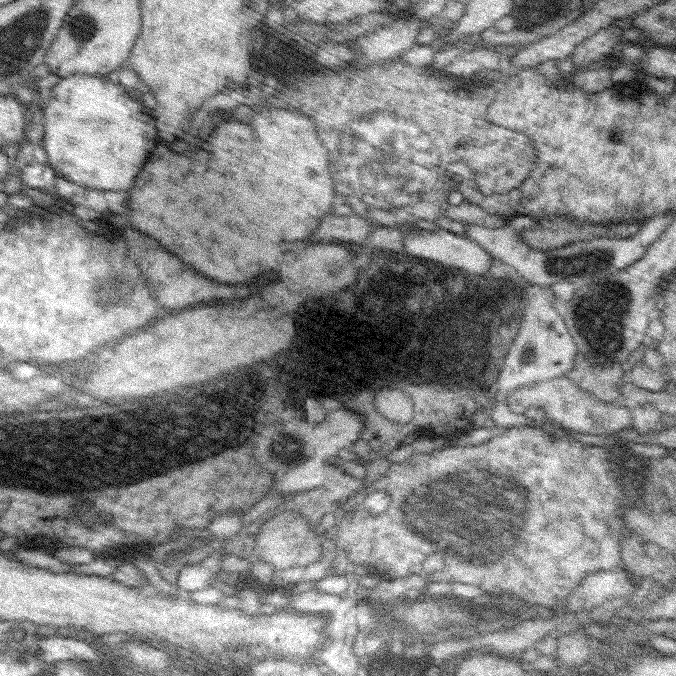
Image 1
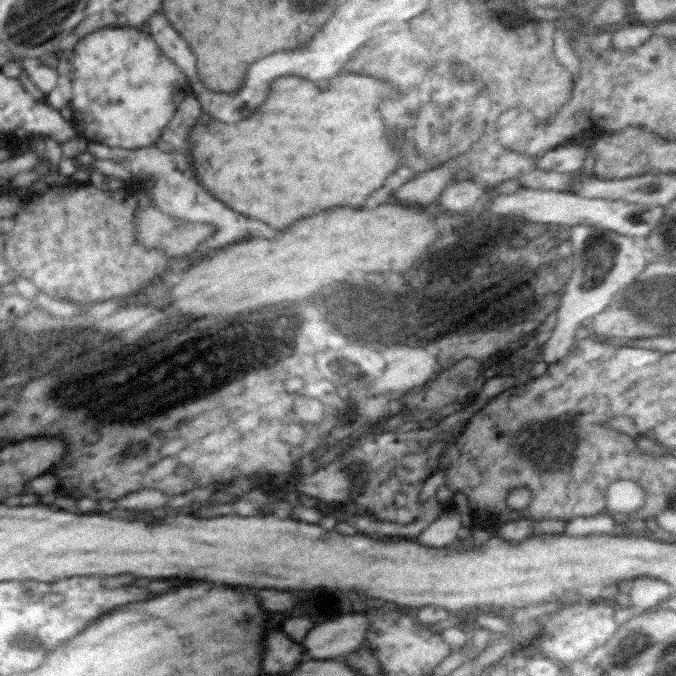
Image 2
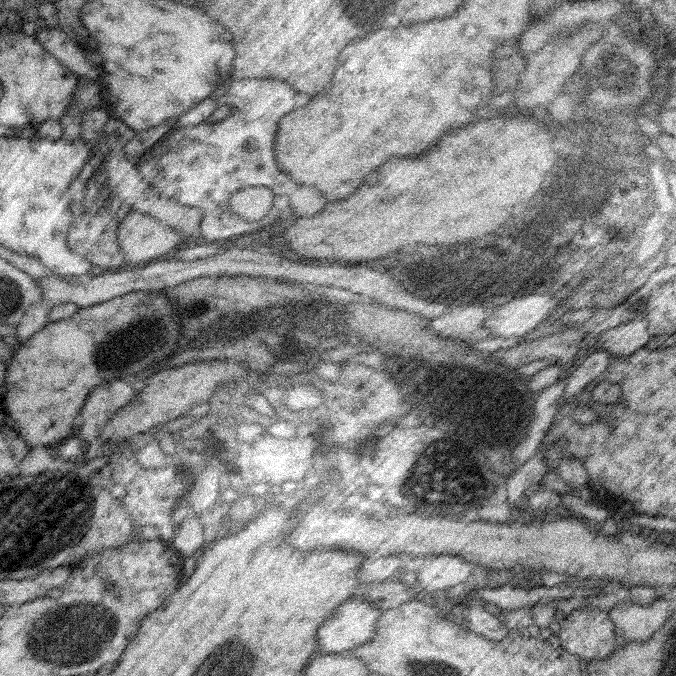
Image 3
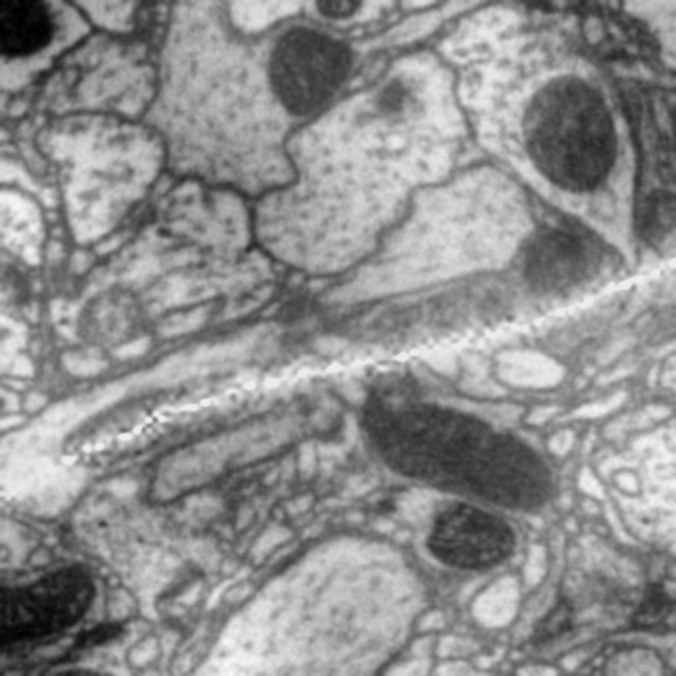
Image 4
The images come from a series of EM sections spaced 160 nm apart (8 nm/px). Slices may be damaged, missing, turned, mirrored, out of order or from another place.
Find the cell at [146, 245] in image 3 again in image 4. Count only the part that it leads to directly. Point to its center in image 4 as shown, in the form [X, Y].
[85, 363]

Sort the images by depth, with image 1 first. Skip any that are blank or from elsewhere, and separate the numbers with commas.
1, 2, 3, 4

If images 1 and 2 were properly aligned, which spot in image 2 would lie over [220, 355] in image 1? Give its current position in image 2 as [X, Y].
[257, 283]

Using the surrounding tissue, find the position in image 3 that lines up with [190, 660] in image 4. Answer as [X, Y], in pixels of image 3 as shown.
[171, 593]

